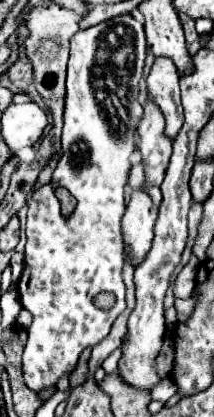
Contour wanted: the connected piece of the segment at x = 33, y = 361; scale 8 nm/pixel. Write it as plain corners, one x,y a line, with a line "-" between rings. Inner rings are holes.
117,16
109,22
101,22
101,24
95,24
91,28
85,28
85,30
77,30
71,38
71,58
69,58
69,68
67,68
67,98
65,98
65,126
63,126
63,138
61,138
61,144
63,144
63,154
57,162
57,168
53,170
53,182
43,186
43,188
35,188
35,192
31,194
31,200
29,200
29,210
27,210
27,246
25,246
25,268
23,268
23,274
21,274
21,280
17,284
17,292
19,292
19,302
25,310
29,310
33,314
33,324
29,326
27,334
29,334
29,340
27,340
27,346
23,350
23,362
21,362
21,368
23,368
23,380
25,380
25,386
33,392
41,392
45,388
51,388
57,384
59,378
63,376
69,376
75,366
77,366
77,360
81,356
81,352
87,348
87,346
95,346
99,344
111,330
113,322
117,320
117,316
125,310
125,284
123,284
123,278
121,278
121,268
123,268
123,238
119,236
121,228
121,218
123,218
123,212
125,212
125,186
127,186
127,180
129,180
129,170
131,170
131,162
129,162
129,156
137,150
137,144
135,144
135,130
143,118
143,106
139,102
139,94
141,94
141,74
143,74
143,66
145,66
145,54
147,54
147,48
145,48
145,32
143,32
143,26
133,18
133,16
-
57,186
63,186
71,192
71,196
77,200
77,208
75,212
69,216
69,218
63,218
61,216
61,210
59,210
59,200
55,196
55,188
-
99,292
111,292
115,296
115,304
113,308
109,310
101,310
93,304
95,296

